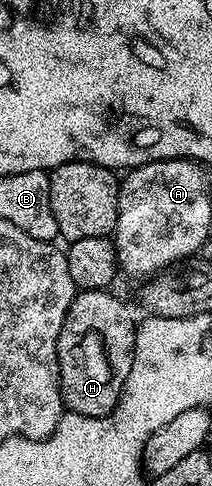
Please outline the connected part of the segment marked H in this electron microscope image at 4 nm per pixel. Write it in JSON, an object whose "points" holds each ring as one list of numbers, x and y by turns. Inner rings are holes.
{"points":[[86,288,77,291,72,299,62,334,58,334,56,361,60,367,60,393,64,399,65,409,77,412,79,416,107,416,113,412,120,401,120,391,124,388,126,378,132,365,132,351,136,345,137,321,132,320,128,308,116,296,111,296,104,288],[104,336,116,336,116,372,108,361,108,352,104,349]]}

